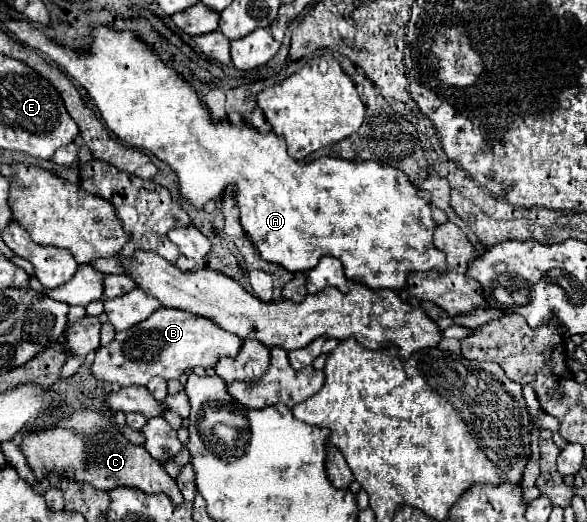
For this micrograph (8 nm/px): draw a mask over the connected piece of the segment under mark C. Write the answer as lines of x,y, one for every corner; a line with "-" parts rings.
76,410
72,418
60,420
56,428
26,432
20,442
20,450
28,460
28,466
34,470
38,480
44,480
48,474
62,474
66,480
88,482
94,488
112,490
116,486
142,488
146,494
166,492
174,504
182,502
182,494
176,482
164,472
162,464
154,460
146,448
130,444
118,430
112,426
98,410

